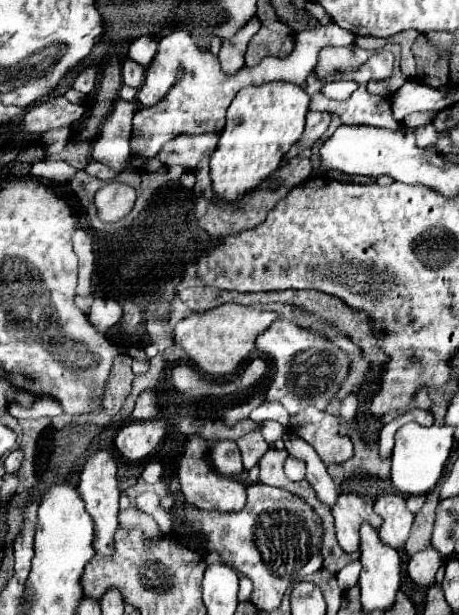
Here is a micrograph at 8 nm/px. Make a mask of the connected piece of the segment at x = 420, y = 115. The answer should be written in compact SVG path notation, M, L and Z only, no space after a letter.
M414 112L414 114L408 114L404 118L404 126L408 128L418 128L418 126L426 126L434 120L434 114L436 112Z

